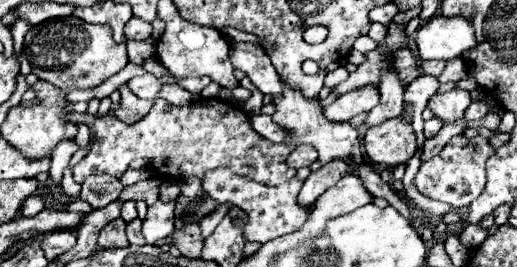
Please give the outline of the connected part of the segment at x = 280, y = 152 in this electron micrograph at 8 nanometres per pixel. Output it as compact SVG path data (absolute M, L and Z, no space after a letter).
M215 98L191 102L189 106L173 106L167 100L157 100L151 112L135 124L125 124L115 116L95 118L77 112L71 114L71 120L75 124L85 122L95 130L91 152L73 168L73 178L79 184L91 174L109 174L119 178L135 158L147 158L149 168L155 168L159 176L167 176L169 170L169 180L175 182L189 176L203 178L207 170L217 166L229 166L233 172L249 176L251 180L261 180L263 184L281 184L291 178L285 176L289 172L287 156L295 144L275 144L265 140L253 130L249 116L241 108Z

